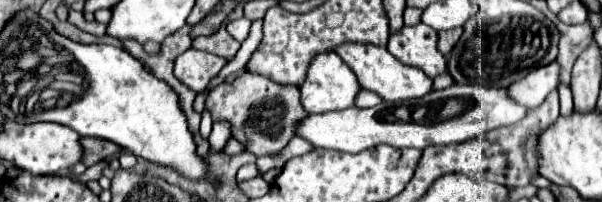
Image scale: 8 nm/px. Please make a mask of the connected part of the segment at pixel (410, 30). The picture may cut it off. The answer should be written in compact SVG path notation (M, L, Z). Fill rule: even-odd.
M420 22L416 26L404 26L400 32L392 34L386 48L402 64L416 66L434 80L446 72L446 58L440 54L436 44L438 32Z

